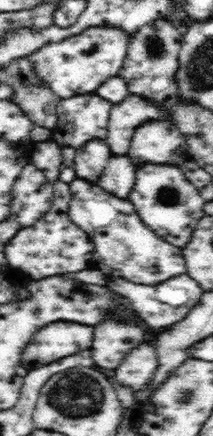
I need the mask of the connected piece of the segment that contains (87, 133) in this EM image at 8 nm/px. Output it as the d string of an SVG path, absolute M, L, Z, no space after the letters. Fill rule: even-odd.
M96 94L62 99L57 107L58 124L51 140L61 147L80 148L88 140L105 140L112 103Z

